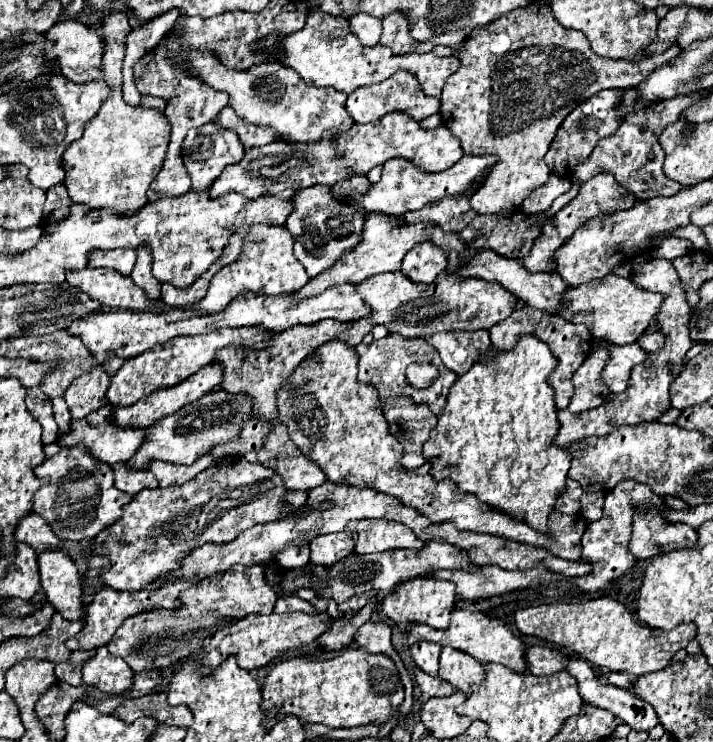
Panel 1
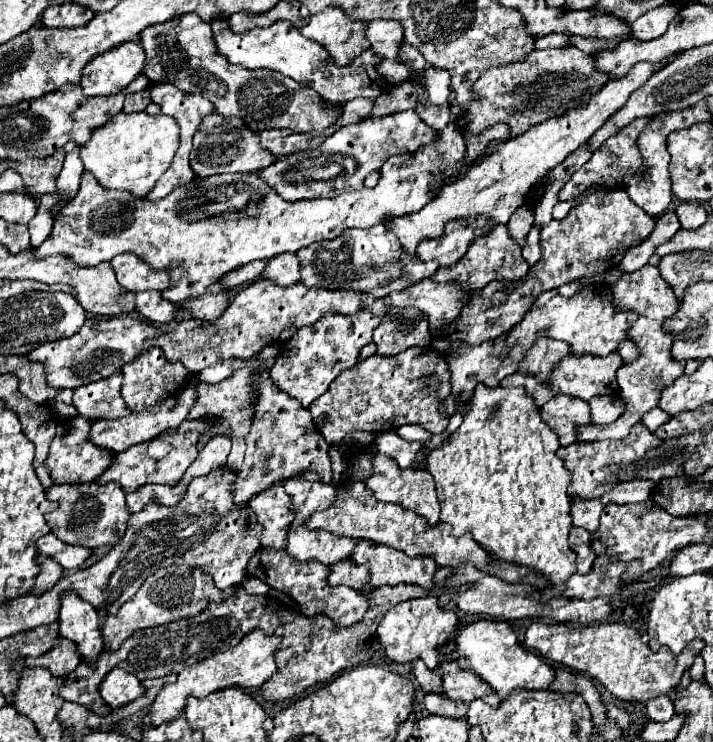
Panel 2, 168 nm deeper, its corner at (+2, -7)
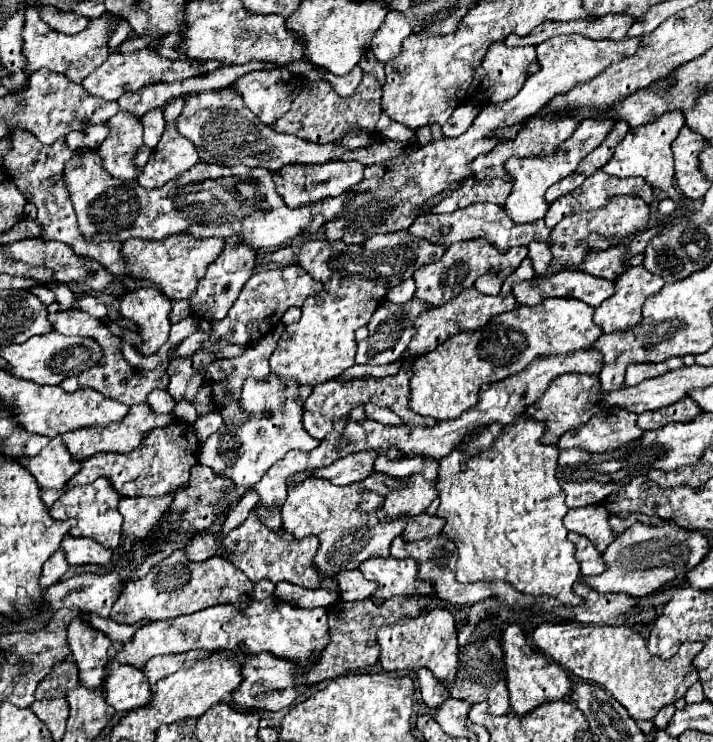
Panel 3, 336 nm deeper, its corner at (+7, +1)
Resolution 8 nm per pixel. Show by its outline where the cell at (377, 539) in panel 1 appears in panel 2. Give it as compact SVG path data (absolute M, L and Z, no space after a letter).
M362 541L354 549L354 561L360 565L368 565L372 587L382 585L420 585L434 587L434 573L438 565L426 557L408 557L402 551L396 551L388 545L378 545L372 541Z

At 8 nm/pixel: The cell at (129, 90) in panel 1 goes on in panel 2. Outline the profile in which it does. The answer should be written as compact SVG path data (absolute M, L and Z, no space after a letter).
M144 89L144 91L140 91L140 93L130 93L130 95L126 97L126 101L124 101L124 113L144 111L150 101L152 101L152 99L150 99L148 89Z

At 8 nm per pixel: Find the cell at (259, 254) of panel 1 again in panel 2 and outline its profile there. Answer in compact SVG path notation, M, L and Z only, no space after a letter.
M294 253L276 255L274 259L268 261L268 267L262 277L272 279L274 283L280 283L280 285L292 285L294 281L300 279L300 263Z

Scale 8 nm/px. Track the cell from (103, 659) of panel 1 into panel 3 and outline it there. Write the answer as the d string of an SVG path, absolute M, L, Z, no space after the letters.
M131 665L115 667L105 679L105 699L117 711L143 707L151 699L151 687L141 669Z

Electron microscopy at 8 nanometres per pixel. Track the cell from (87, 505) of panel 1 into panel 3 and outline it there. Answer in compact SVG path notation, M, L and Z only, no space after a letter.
M105 477L91 483L91 493L93 493L93 501L89 509L91 513L77 517L77 531L71 529L71 533L73 535L81 533L83 537L91 537L101 545L113 543L113 539L121 537L121 525L123 525L123 519L117 511L119 495Z

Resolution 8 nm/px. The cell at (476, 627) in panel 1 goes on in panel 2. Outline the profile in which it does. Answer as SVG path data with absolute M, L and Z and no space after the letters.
M482 619L462 627L456 635L456 653L462 653L472 671L478 673L486 683L490 683L502 699L506 699L506 695L510 695L510 691L514 689L548 689L554 681L554 667L550 667L542 657L522 647L518 643L516 633L506 621Z

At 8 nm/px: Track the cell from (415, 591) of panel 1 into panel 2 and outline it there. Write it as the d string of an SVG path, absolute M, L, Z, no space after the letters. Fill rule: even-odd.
M422 597L398 603L392 607L386 617L380 621L376 637L380 645L384 647L384 653L394 663L410 663L414 659L422 659L426 667L438 669L440 663L444 663L446 655L450 655L450 647L446 647L450 641L454 641L454 631L458 627L458 617L454 611L446 611L438 607L436 597ZM440 647L446 647L442 653Z

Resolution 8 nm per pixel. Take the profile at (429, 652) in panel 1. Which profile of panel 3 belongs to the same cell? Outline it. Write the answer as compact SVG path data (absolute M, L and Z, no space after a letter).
M425 667L417 669L417 679L419 679L421 695L423 695L423 701L427 703L427 707L435 709L435 707L439 707L449 697L445 685L431 671L427 671Z

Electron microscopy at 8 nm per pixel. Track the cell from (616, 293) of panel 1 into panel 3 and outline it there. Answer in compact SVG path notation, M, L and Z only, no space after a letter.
M571 297L545 299L535 307L519 305L509 313L495 315L485 327L477 331L463 331L453 335L435 351L429 351L417 359L413 381L411 381L411 401L409 401L411 409L417 411L419 415L427 415L437 421L457 419L463 411L467 411L469 407L473 407L473 403L477 403L477 391L483 383L495 383L499 379L505 379L507 375L525 369L539 355L569 355L593 347L593 343L603 333L601 327L593 323L593 311L595 307L581 303L579 299L571 299Z

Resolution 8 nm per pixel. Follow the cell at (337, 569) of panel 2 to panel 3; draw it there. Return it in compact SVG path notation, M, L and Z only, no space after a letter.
M353 569L353 571L341 571L337 577L337 587L341 593L343 601L357 601L357 599L365 599L371 597L377 589L377 585L373 581L367 581L361 571Z

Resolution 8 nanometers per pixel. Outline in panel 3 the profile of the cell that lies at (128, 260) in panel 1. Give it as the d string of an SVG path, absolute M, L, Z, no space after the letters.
M171 235L163 241L143 241L143 239L129 239L121 247L121 259L125 261L125 269L129 277L151 281L155 283L163 295L173 301L187 299L197 287L197 279L205 273L205 267L213 263L213 259L223 251L223 241L217 237L211 239L193 239L189 235Z

